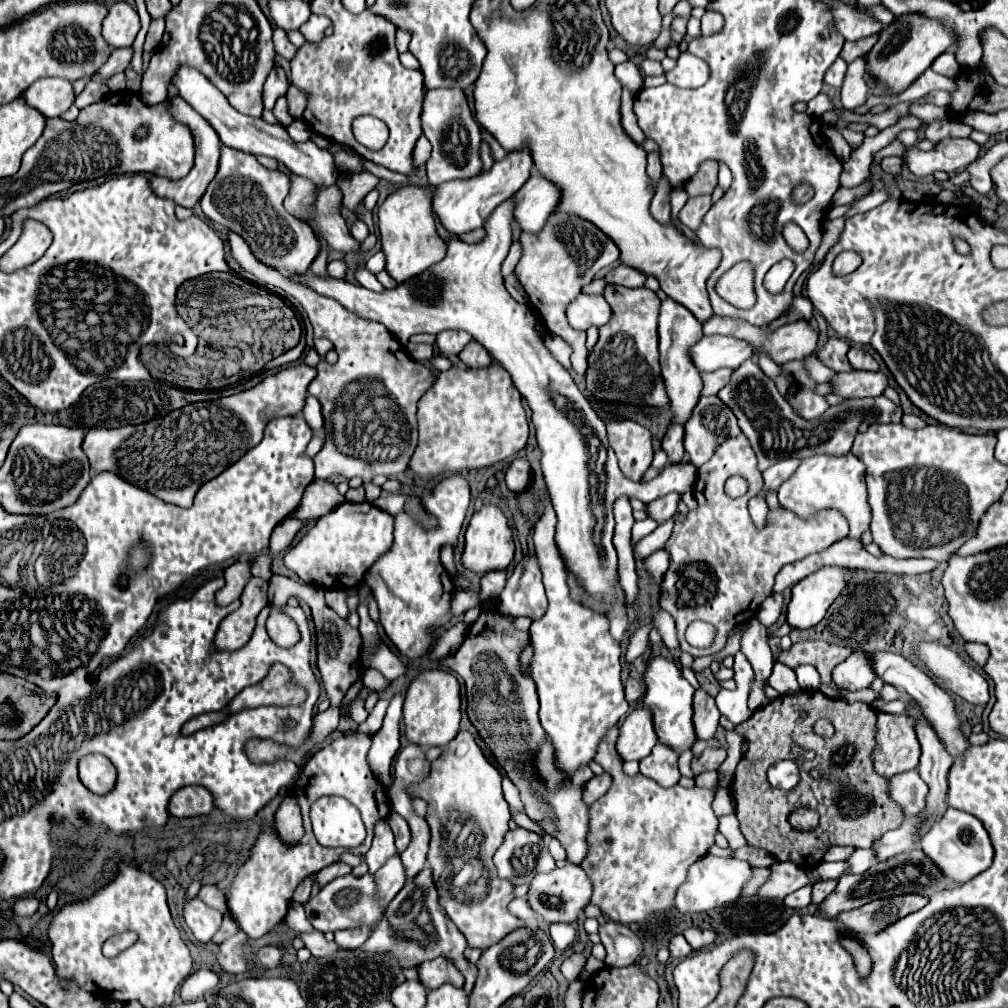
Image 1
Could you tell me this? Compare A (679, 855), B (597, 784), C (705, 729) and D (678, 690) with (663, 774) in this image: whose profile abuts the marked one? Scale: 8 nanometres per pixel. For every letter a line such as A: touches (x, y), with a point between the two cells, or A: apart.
A: touches (656, 781)
B: apart
C: apart
D: touches (668, 747)

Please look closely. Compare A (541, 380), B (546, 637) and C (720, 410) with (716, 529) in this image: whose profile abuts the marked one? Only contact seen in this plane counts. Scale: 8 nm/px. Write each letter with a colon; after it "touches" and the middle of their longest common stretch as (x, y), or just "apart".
A: touches (695, 480)
B: apart
C: touches (716, 449)

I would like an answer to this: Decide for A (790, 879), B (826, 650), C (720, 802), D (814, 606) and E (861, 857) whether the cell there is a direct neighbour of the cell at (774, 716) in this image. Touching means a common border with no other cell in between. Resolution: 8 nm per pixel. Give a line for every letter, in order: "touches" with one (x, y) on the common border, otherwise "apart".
A: touches (794, 863)
B: touches (827, 695)
C: touches (732, 797)
D: apart
E: touches (864, 848)

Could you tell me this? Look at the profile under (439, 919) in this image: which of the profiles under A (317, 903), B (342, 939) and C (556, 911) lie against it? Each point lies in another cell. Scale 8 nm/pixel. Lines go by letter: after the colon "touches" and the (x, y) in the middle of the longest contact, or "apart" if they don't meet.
A: touches (380, 920)
B: touches (366, 939)
C: apart

